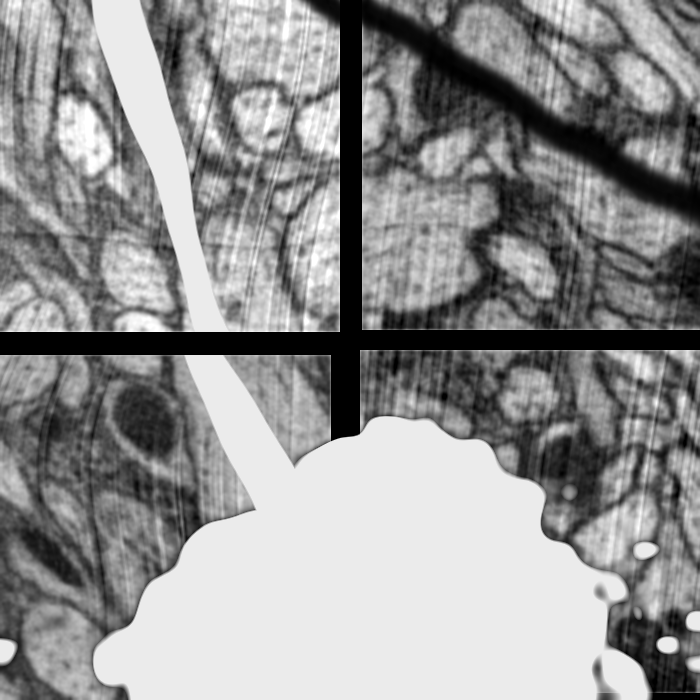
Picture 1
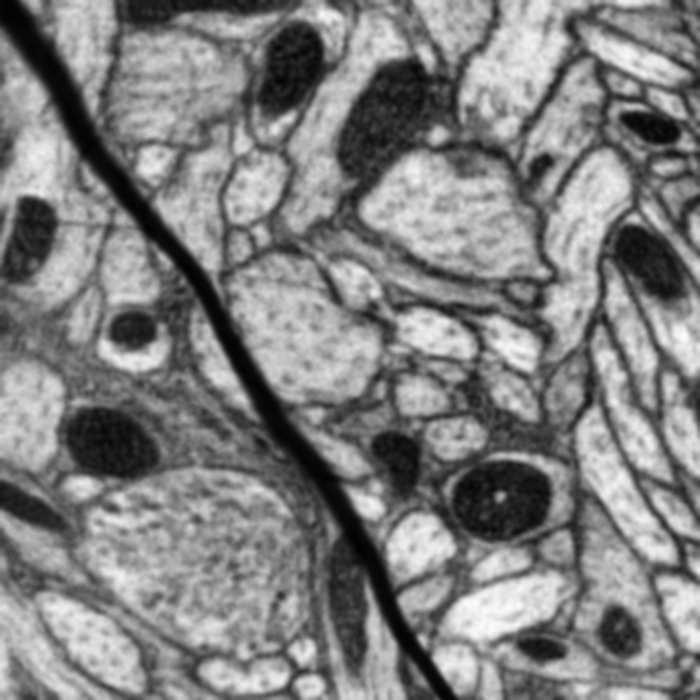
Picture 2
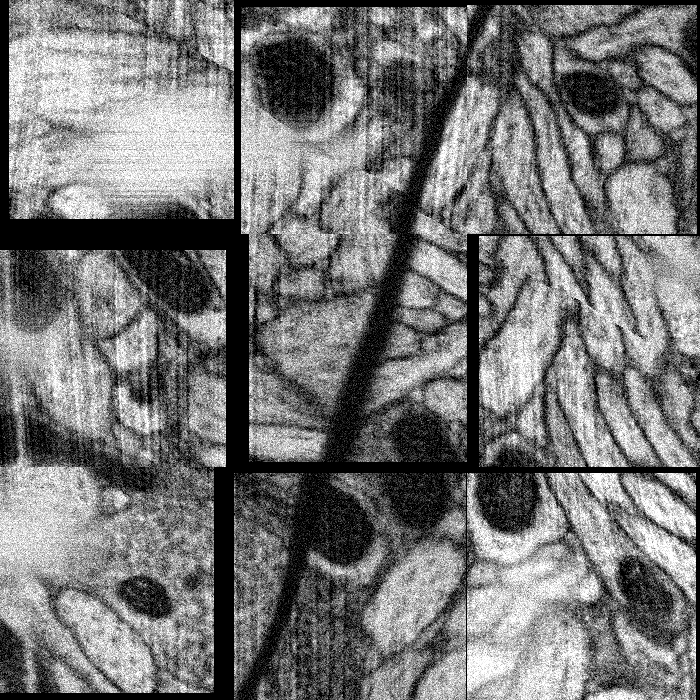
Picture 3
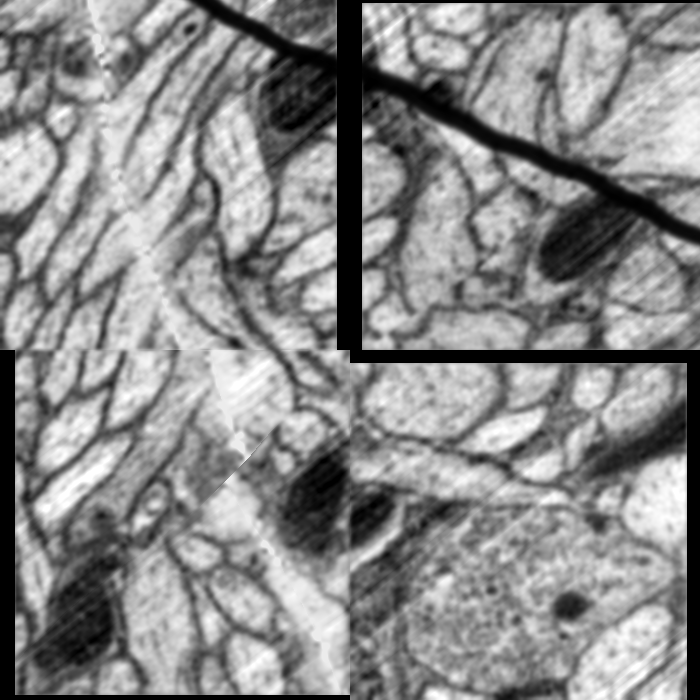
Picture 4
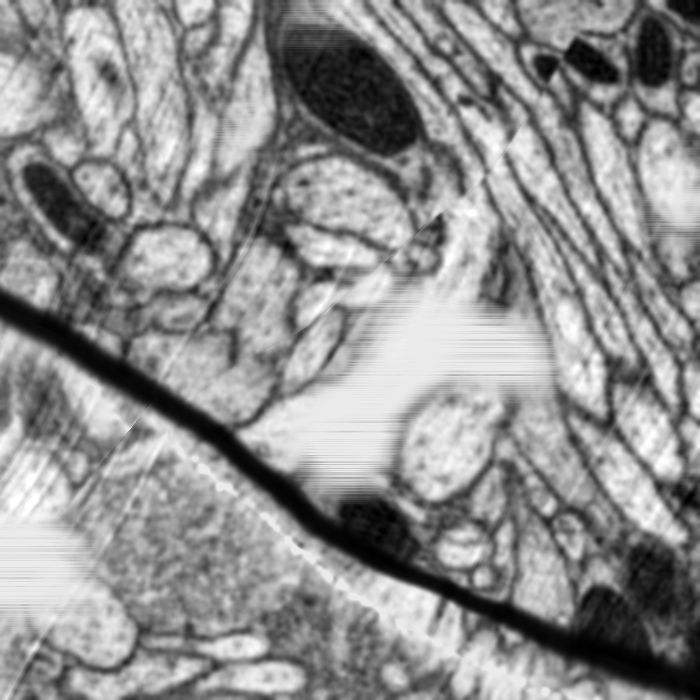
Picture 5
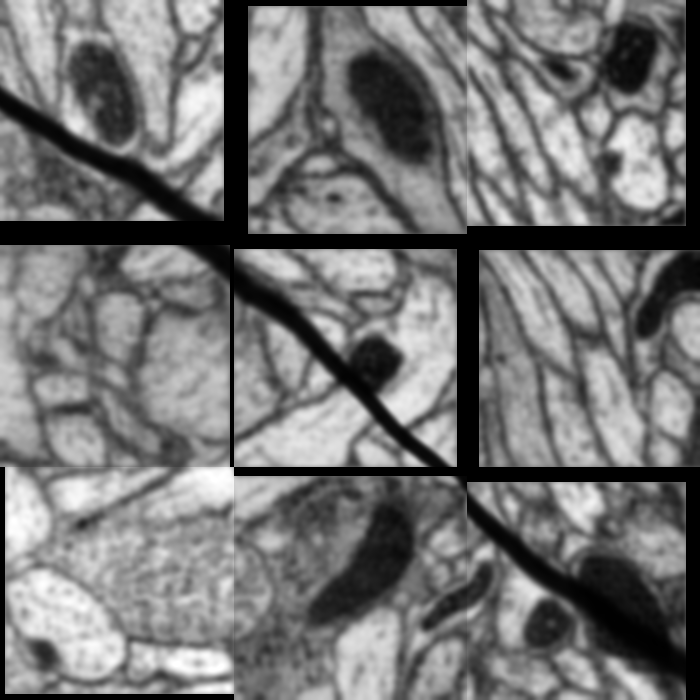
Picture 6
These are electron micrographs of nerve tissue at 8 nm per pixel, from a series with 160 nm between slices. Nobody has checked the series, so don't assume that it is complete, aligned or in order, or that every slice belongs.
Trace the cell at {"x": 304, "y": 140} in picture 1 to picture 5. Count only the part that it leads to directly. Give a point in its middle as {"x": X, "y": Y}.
{"x": 171, "y": 258}

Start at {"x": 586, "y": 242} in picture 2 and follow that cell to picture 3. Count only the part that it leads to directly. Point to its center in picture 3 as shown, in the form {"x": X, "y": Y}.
{"x": 510, "y": 371}

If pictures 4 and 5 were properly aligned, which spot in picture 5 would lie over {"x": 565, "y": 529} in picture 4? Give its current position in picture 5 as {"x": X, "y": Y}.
{"x": 151, "y": 473}

